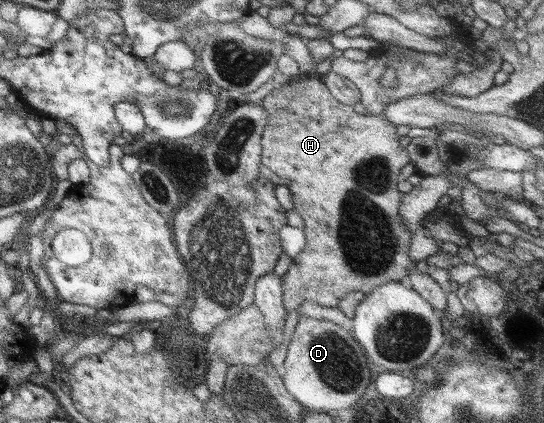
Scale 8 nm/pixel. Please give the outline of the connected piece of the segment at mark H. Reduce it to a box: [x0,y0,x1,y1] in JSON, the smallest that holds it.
[259,74,413,318]

